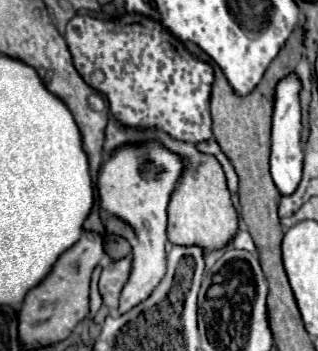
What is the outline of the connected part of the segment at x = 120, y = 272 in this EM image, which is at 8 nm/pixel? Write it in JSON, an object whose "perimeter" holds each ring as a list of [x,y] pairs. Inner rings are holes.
{"perimeter":[[[131,258],[111,262],[107,268],[103,268],[103,274],[99,280],[99,292],[103,296],[103,304],[109,310],[117,310],[119,292],[129,278],[129,268],[131,268]]]}

